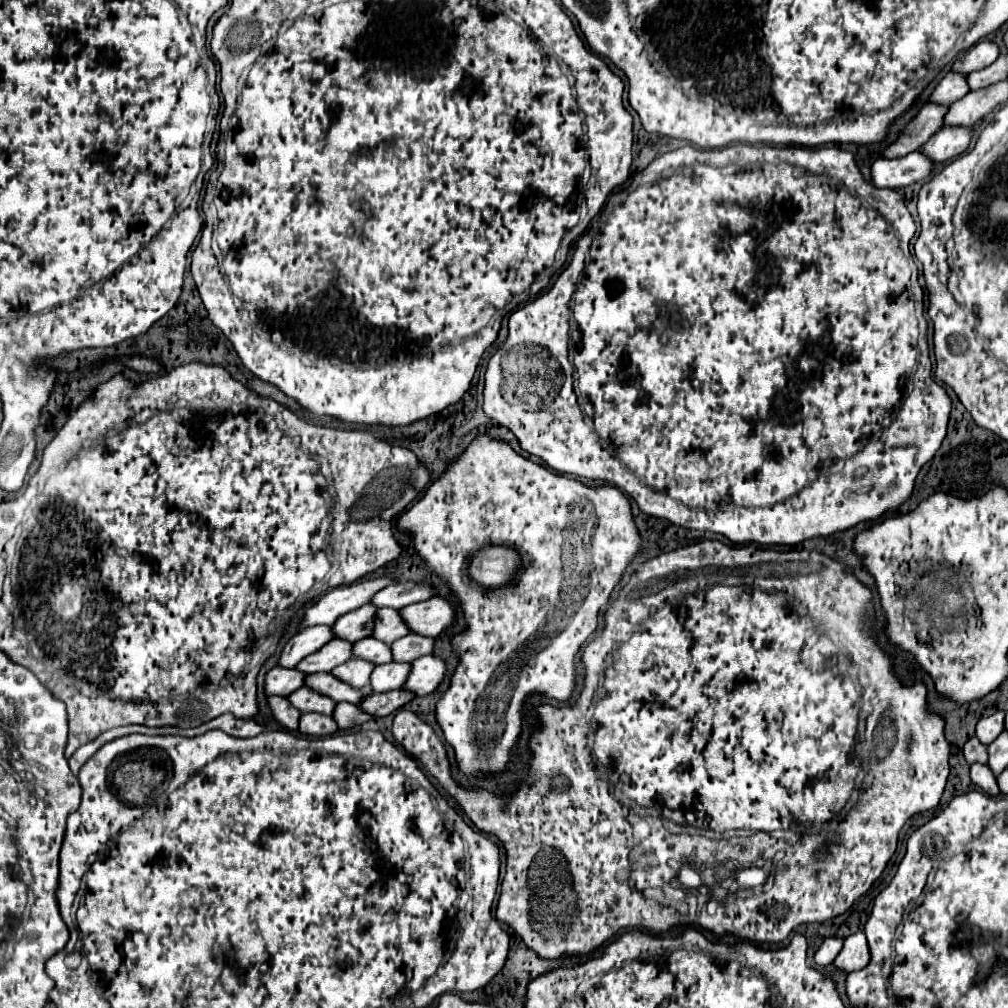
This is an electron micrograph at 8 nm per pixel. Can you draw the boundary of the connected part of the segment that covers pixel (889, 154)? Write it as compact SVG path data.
M933 103L923 105L919 113L901 129L897 139L889 147L883 149L881 157L897 159L897 157L917 151L935 131L939 131L939 127L943 125L945 111L947 107L941 107L941 105L933 105Z

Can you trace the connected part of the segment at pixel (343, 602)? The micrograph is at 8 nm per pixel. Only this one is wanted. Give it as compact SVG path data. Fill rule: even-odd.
M371 579L363 583L355 583L351 587L331 589L321 599L317 599L313 605L305 609L305 615L301 619L301 629L313 627L313 625L329 625L335 623L337 617L341 617L345 611L353 611L365 603L383 587L387 587L389 579Z

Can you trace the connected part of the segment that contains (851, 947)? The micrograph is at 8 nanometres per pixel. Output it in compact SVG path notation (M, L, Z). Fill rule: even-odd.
M863 931L849 935L843 943L841 953L833 961L833 965L843 973L853 973L857 969L863 969L867 963L869 963L869 947Z

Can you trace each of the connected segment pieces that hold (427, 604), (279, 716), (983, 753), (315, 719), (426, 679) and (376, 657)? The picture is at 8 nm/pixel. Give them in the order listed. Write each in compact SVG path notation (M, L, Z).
M431 597L427 601L407 605L399 611L409 631L425 637L437 637L445 627L451 625L455 615L455 609L451 607L451 603L439 597Z
M267 697L267 705L271 709L271 717L287 731L297 731L297 721L299 721L299 711L289 705L285 697Z
M971 737L971 739L965 743L963 755L965 755L965 761L967 761L969 765L973 765L973 763L987 763L987 747L981 745L981 743L977 741L977 737Z
M319 713L301 715L301 723L299 723L301 735L325 737L325 735L333 735L335 731L337 731L337 725L335 725L333 717L325 717L325 715L319 715Z
M425 655L411 663L411 671L403 689L411 691L415 697L429 695L437 689L443 675L445 675L445 663L439 657Z
M367 637L367 639L361 639L361 641L353 643L353 657L369 659L375 665L389 663L391 661L391 649L389 649L389 645Z

